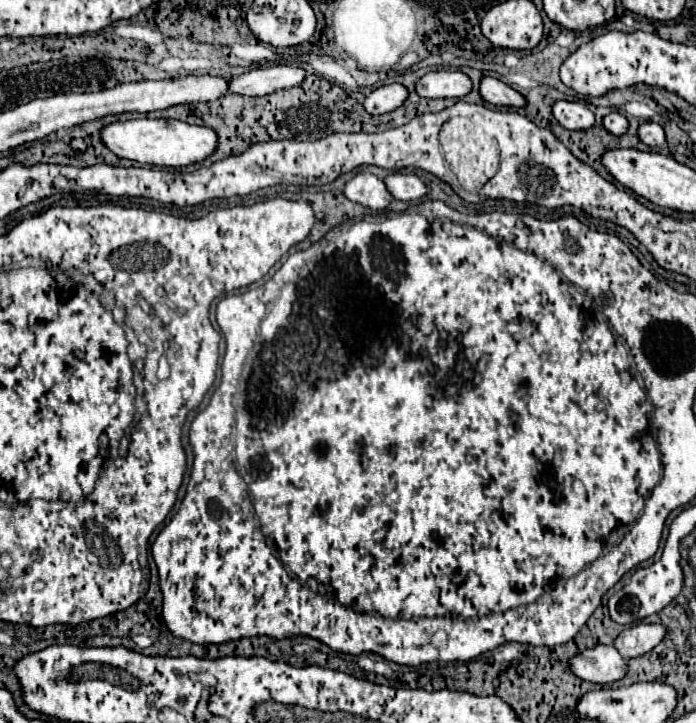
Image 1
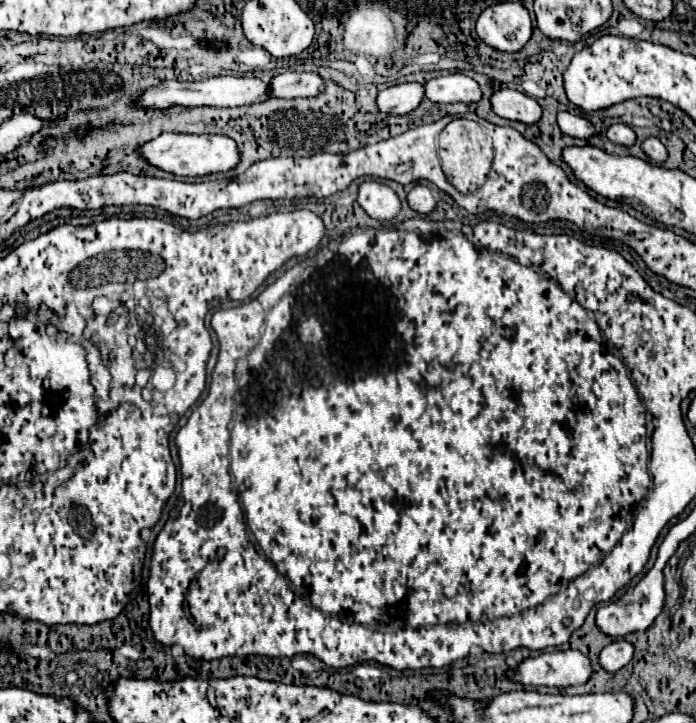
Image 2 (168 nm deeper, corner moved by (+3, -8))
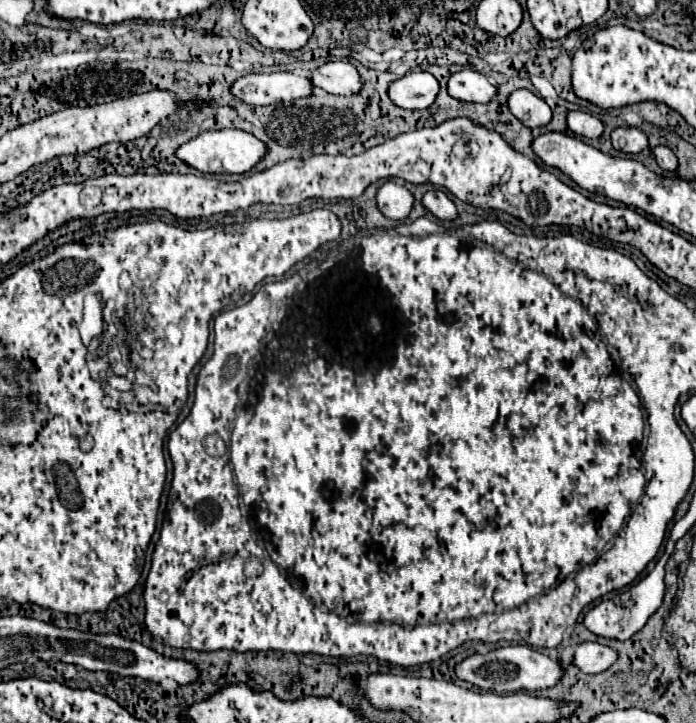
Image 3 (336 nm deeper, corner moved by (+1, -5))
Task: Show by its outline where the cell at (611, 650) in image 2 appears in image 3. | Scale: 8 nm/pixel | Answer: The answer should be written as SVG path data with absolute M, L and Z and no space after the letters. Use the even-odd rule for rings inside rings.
M580 643L574 651L572 665L582 673L602 673L616 661L616 651L600 643Z

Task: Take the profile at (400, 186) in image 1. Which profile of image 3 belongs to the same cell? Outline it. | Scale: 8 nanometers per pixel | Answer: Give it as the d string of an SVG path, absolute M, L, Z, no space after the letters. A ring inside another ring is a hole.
M438 189L436 191L428 191L424 195L424 201L422 203L440 221L454 221L458 217L458 209L456 209L454 201L446 193L442 193Z

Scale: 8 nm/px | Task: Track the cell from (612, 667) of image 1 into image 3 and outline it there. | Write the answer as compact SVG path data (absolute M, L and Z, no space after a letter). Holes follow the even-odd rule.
M508 645L498 647L488 653L474 653L466 657L464 661L454 665L454 673L458 679L468 681L482 691L494 691L494 693L516 693L516 691L534 691L534 689L546 689L560 681L562 669L556 659L550 659L548 655L542 655L528 645Z

